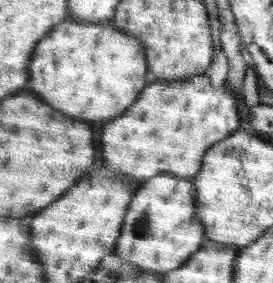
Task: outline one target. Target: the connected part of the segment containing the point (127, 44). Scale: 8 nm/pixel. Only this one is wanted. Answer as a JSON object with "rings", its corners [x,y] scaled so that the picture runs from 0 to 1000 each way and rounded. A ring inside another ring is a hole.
{"rings":[[[238,67],[136,152],[128,191],[114,208],[114,307],[88,318],[132,325],[165,364],[194,367],[209,392],[238,392],[238,406],[275,420],[326,420],[326,428],[377,428],[451,406],[484,375],[542,300],[546,223],[524,152],[495,124],[440,110],[421,71],[355,81],[311,81]]]}

